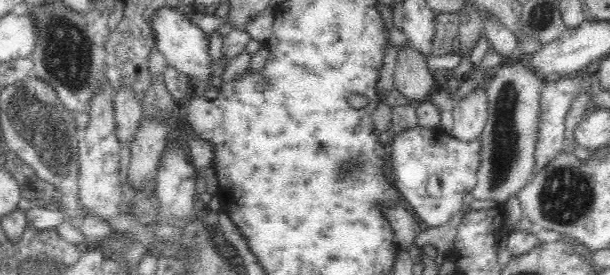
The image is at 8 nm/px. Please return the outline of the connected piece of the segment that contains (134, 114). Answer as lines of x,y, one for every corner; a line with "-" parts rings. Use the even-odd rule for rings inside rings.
122,86
114,93
114,124
118,143
129,149
141,122
140,94
130,86

